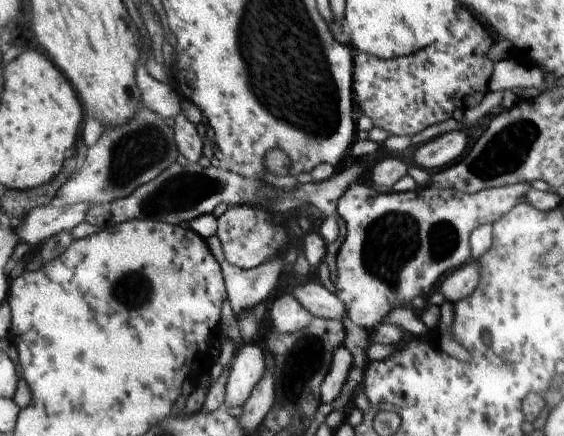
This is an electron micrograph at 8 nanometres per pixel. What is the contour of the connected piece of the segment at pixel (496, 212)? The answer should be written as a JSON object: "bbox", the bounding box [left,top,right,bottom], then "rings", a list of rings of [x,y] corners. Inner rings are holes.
{"bbox":[334,182,531,331],"rings":[[[352,182],[340,196],[336,212],[344,219],[346,236],[336,258],[336,281],[334,293],[345,305],[347,316],[366,331],[382,323],[391,309],[411,306],[414,297],[427,299],[438,291],[442,281],[455,269],[466,265],[471,259],[469,237],[473,229],[482,224],[493,224],[514,207],[524,201],[531,184],[518,182],[499,188],[488,188],[475,194],[455,189],[436,189],[430,185],[418,185],[412,191],[378,192],[370,185]]]}

